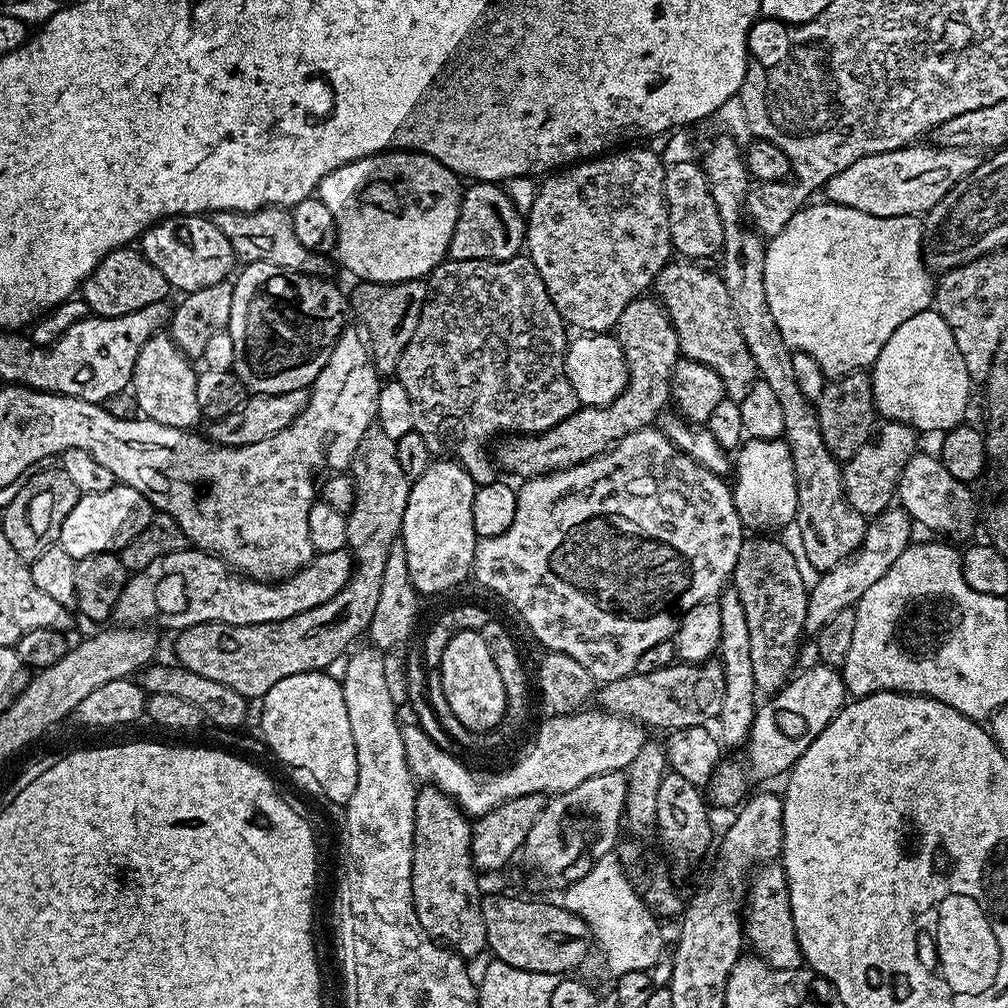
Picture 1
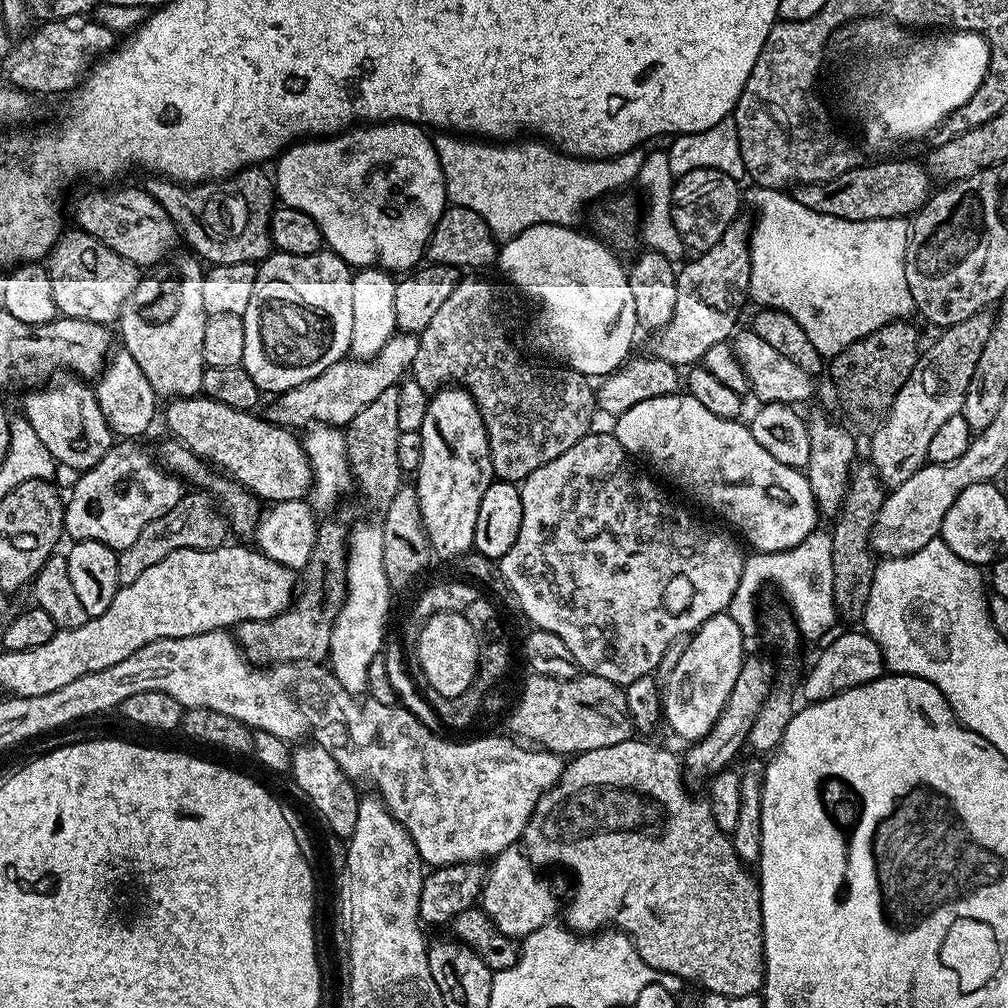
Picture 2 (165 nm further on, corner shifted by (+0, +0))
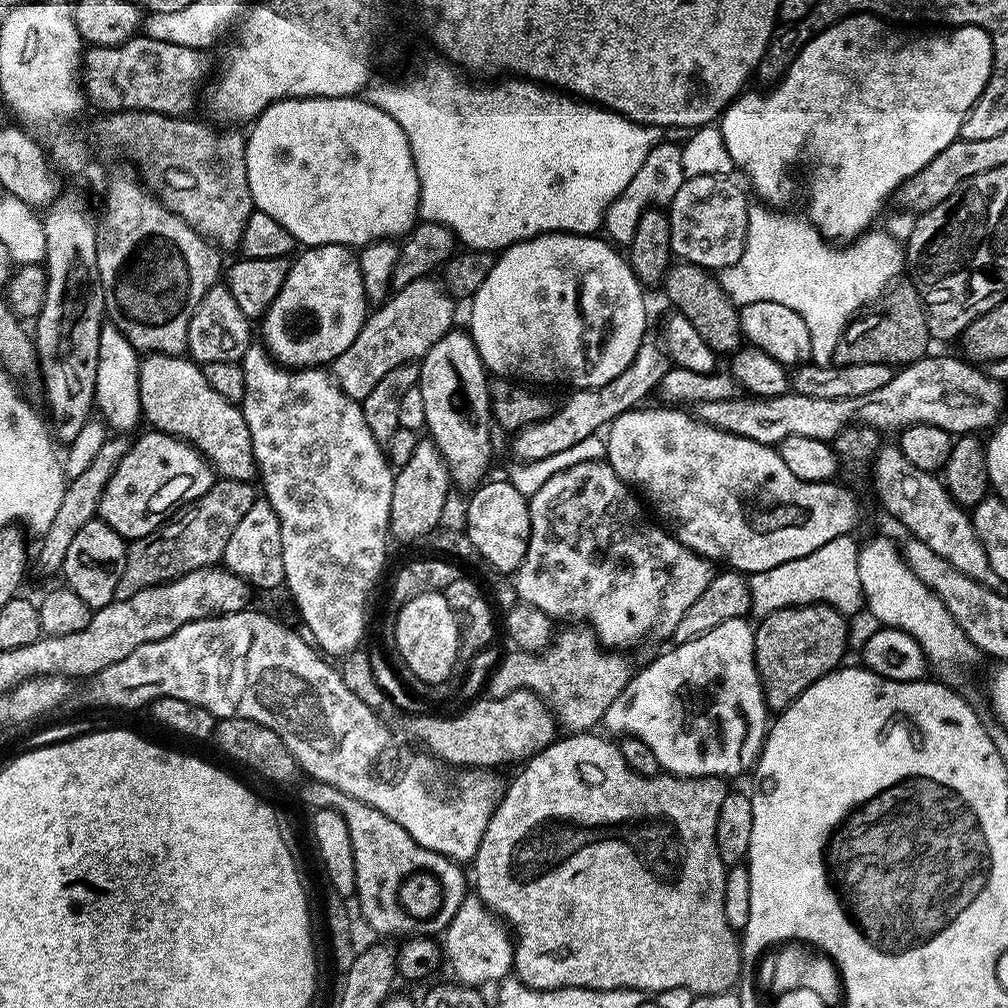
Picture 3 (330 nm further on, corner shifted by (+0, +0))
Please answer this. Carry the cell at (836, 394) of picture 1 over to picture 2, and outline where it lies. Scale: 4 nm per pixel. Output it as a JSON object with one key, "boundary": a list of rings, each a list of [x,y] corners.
{"boundary":[[[905,319],[888,323],[831,357],[826,372],[832,375],[837,390],[850,403],[857,404],[860,408],[887,405],[906,382],[906,378],[910,378],[910,370],[914,370],[922,352],[918,332],[910,323],[912,322]]]}

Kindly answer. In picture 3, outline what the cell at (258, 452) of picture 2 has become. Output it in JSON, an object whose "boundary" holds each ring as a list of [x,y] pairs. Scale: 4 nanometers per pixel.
{"boundary":[[[161,352],[147,353],[140,361],[138,370],[138,394],[141,396],[141,410],[145,421],[149,420],[151,427],[158,432],[165,432],[193,444],[198,451],[204,453],[204,459],[212,466],[217,477],[226,480],[255,481],[258,476],[256,459],[252,456],[250,428],[246,426],[246,418],[235,403],[229,403],[226,398],[210,386],[203,376],[200,364],[187,355],[167,356]]]}

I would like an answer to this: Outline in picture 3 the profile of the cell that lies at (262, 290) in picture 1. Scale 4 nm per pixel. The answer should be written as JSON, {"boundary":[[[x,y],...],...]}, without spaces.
{"boundary":[[[323,244],[317,248],[305,247],[300,257],[288,265],[286,282],[278,290],[278,298],[264,311],[262,343],[272,359],[286,368],[318,368],[331,365],[358,338],[364,321],[370,315],[370,302],[364,297],[362,270],[357,253],[343,244]]]}

